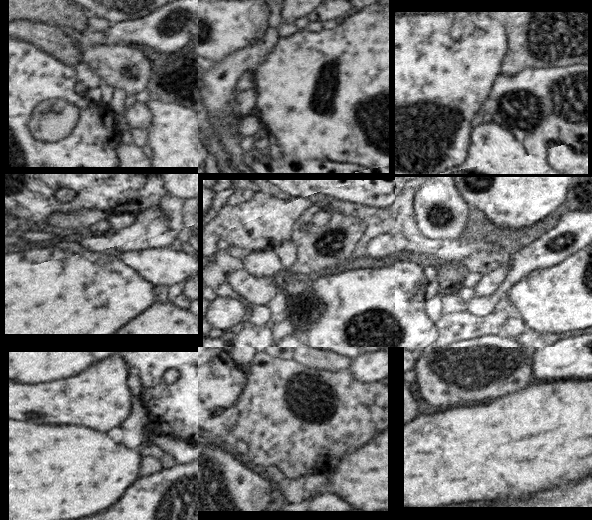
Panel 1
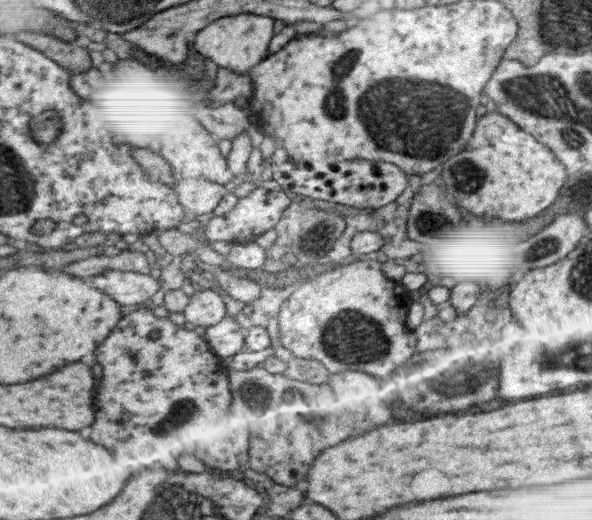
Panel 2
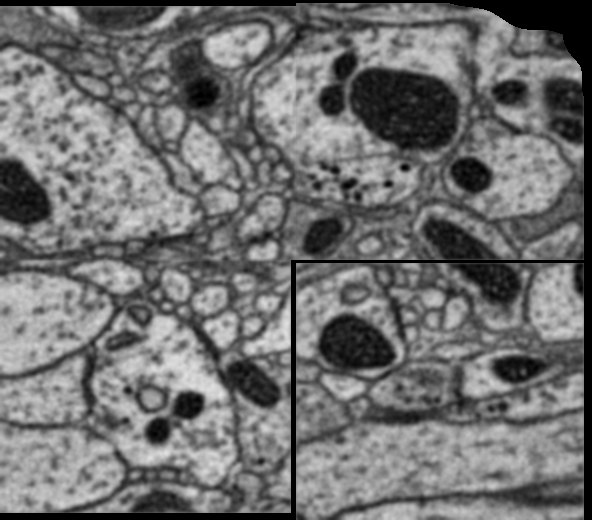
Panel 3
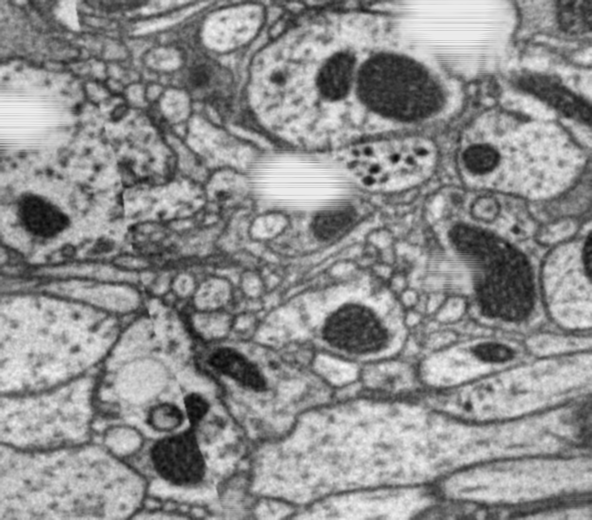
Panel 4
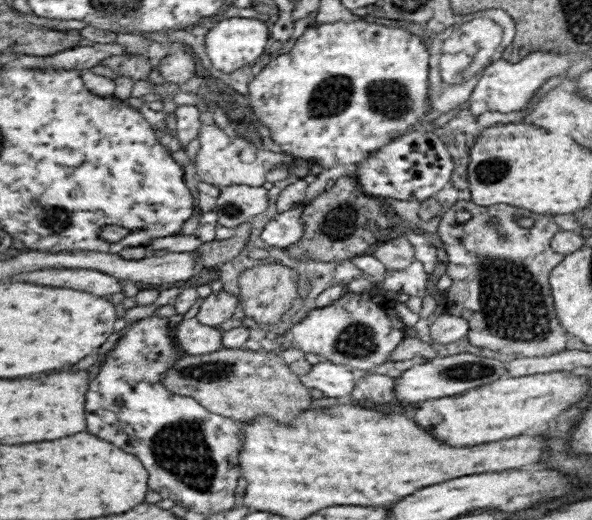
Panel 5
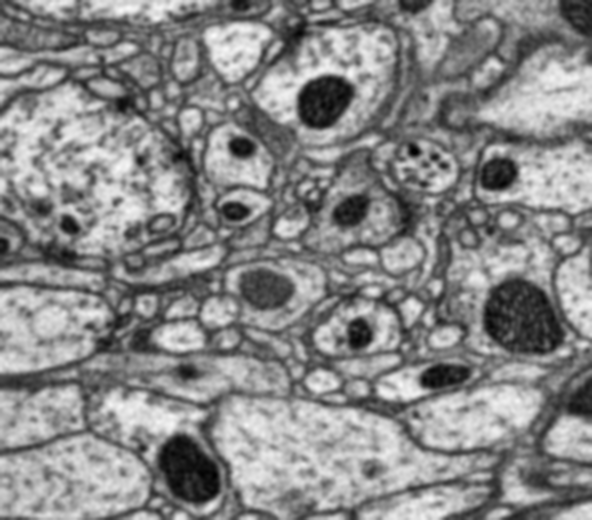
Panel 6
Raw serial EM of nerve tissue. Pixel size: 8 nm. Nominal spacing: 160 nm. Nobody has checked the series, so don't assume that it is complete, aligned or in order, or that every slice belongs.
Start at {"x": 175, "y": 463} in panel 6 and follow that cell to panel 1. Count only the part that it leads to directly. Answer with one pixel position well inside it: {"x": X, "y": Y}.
{"x": 198, "y": 386}

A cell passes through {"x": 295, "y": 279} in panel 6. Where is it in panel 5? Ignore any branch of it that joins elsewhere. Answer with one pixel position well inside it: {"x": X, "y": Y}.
{"x": 269, "y": 290}

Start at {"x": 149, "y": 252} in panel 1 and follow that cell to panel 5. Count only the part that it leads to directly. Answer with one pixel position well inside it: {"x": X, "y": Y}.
{"x": 94, "y": 282}

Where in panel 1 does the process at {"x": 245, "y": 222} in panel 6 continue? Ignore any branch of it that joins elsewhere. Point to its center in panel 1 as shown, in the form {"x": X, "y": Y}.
{"x": 188, "y": 183}

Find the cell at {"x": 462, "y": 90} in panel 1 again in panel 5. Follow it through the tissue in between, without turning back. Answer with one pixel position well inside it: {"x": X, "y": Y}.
{"x": 346, "y": 90}

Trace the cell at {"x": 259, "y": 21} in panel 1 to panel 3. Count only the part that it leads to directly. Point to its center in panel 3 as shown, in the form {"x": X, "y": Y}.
{"x": 235, "y": 46}

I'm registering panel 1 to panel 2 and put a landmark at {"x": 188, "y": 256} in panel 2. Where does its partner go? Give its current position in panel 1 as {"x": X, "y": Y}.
{"x": 209, "y": 258}

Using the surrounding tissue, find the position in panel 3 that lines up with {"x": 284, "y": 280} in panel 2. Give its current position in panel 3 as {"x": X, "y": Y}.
{"x": 285, "y": 271}

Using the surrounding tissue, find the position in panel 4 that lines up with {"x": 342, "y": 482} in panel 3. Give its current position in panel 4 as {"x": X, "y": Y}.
{"x": 347, "y": 466}

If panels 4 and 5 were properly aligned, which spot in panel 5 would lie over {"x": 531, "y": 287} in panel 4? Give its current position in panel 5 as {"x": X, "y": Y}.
{"x": 535, "y": 300}

